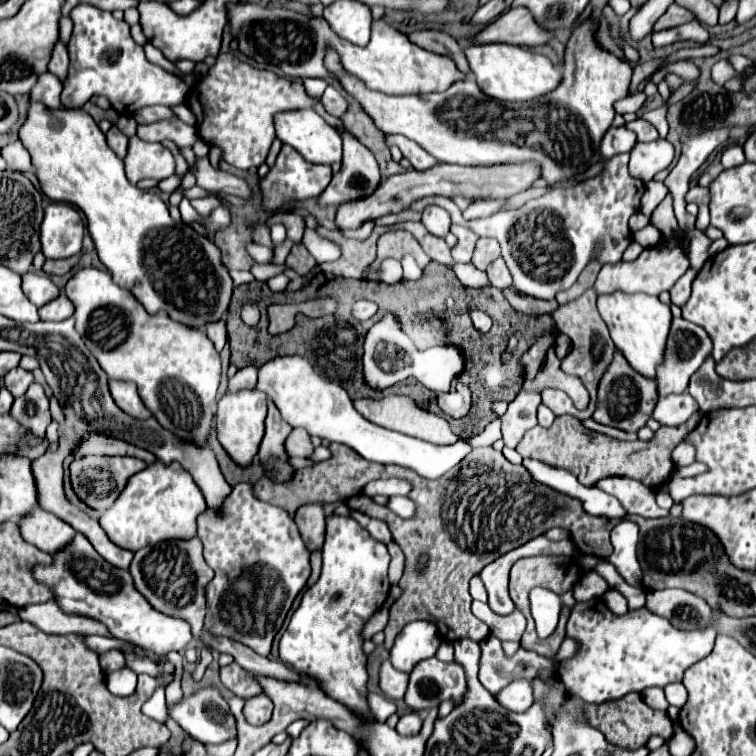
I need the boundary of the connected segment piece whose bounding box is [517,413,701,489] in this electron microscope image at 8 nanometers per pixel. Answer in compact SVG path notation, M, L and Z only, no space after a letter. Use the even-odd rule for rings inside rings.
M699 413L691 417L691 421L683 423L681 427L661 427L655 433L655 439L651 441L615 441L611 437L599 435L583 427L583 423L571 415L561 415L555 419L551 429L537 427L529 431L523 441L517 445L519 455L539 459L551 467L557 469L567 469L577 477L579 483L591 487L603 479L603 477L619 476L637 479L644 485L656 489L669 482L671 471L673 471L673 461L671 461L671 451L675 445L679 445L701 421Z

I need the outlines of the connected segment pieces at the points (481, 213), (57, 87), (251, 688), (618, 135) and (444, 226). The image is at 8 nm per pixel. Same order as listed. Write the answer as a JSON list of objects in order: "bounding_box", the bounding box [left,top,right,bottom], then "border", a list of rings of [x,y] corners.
[{"bounding_box":[462,200,507,220],"border":[[[507,200],[477,201],[462,212],[466,220],[484,218],[499,212],[507,204]]]},{"bounding_box":[31,73,65,109],"border":[[[43,73],[43,77],[39,77],[39,85],[35,85],[35,89],[31,91],[31,97],[47,105],[49,109],[65,109],[59,99],[61,89],[63,89],[63,83],[59,83],[55,75]]]},{"bounding_box":[221,663,263,699],"border":[[[239,663],[221,667],[221,683],[241,699],[249,699],[253,695],[263,693],[259,679],[255,675],[251,675],[249,671],[245,671]]]},{"bounding_box":[601,127,637,159],"border":[[[611,127],[605,137],[603,137],[603,145],[601,145],[601,153],[605,159],[611,159],[619,153],[629,153],[637,143],[637,137],[631,129],[623,127]]]},{"bounding_box":[421,205,451,237],"border":[[[431,205],[431,207],[427,207],[427,209],[423,211],[421,223],[423,223],[433,235],[445,237],[445,235],[449,233],[449,229],[451,229],[451,215],[449,215],[445,209]]]}]

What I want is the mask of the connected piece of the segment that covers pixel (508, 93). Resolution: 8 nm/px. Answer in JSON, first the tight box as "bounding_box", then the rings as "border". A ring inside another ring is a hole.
{"bounding_box":[465,43,561,101],"border":[[[489,43],[489,45],[471,45],[465,49],[469,67],[477,79],[477,85],[489,97],[499,101],[533,101],[551,93],[555,87],[561,85],[561,71],[555,63],[539,53],[533,53],[525,47],[503,45],[503,43]]]}

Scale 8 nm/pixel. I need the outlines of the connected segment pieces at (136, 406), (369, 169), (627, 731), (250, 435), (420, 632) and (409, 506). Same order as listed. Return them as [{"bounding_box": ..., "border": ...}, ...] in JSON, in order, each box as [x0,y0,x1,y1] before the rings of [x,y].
[{"bounding_box":[109,381,151,419],"border":[[[109,381],[109,389],[111,395],[115,399],[115,403],[119,405],[119,409],[123,409],[127,415],[137,417],[137,419],[147,419],[151,417],[151,411],[143,405],[137,387],[129,381]]]},{"bounding_box":[317,133,381,207],"border":[[[343,133],[343,165],[341,171],[333,175],[333,181],[317,197],[319,207],[343,205],[349,201],[359,201],[375,193],[381,183],[379,163],[373,153],[361,145],[351,133]]]},{"bounding_box":[587,693,671,747],"border":[[[629,693],[627,697],[623,697],[619,701],[607,701],[601,705],[587,705],[587,717],[591,717],[591,725],[599,727],[599,731],[603,731],[605,737],[615,741],[617,745],[641,747],[649,741],[651,735],[661,735],[663,739],[669,739],[669,735],[671,735],[669,715],[665,711],[651,709],[639,693]]]},{"bounding_box":[217,389,267,465],"border":[[[243,389],[237,393],[225,393],[219,399],[217,405],[217,437],[225,451],[239,463],[239,465],[249,465],[251,459],[255,457],[259,443],[263,439],[263,421],[267,417],[267,395],[261,393],[259,389]]]},{"bounding_box":[391,621,441,673],"border":[[[429,621],[407,623],[391,647],[393,667],[409,673],[415,663],[435,656],[441,640],[436,625]]]},{"bounding_box":[387,497,415,519],"border":[[[391,497],[387,507],[391,511],[395,511],[399,517],[403,519],[411,519],[415,517],[415,503],[409,499],[409,497]]]}]

